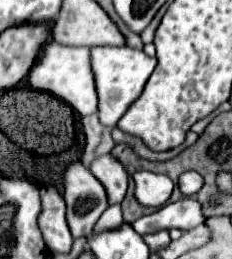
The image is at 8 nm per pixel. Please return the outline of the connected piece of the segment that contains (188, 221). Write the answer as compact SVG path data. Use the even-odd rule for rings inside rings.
M183 198L179 201L165 204L163 208L159 208L157 212L139 218L137 222L133 222L133 228L137 230L137 234L145 236L145 234L155 234L161 230L171 230L171 228L179 228L179 230L191 230L199 224L205 222L201 204L193 198Z

